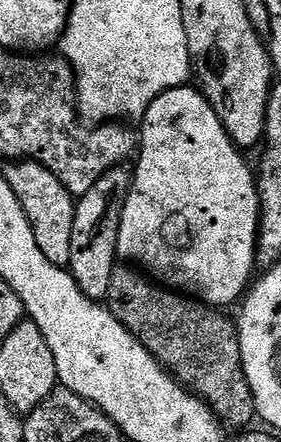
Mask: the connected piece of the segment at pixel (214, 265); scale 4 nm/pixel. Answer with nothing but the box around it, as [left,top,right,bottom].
[117,87,259,307]

